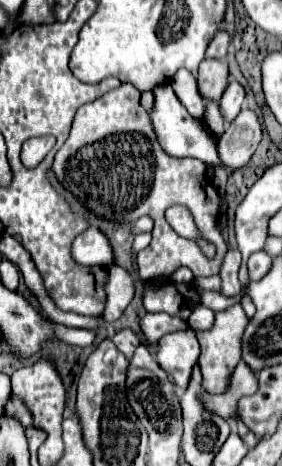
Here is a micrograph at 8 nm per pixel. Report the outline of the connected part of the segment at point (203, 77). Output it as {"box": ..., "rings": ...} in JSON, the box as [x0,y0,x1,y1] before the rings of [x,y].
{"box":[198,60,228,100],"rings":[[[204,60],[198,68],[198,86],[200,94],[206,100],[220,100],[228,84],[228,64],[226,60]]]}

